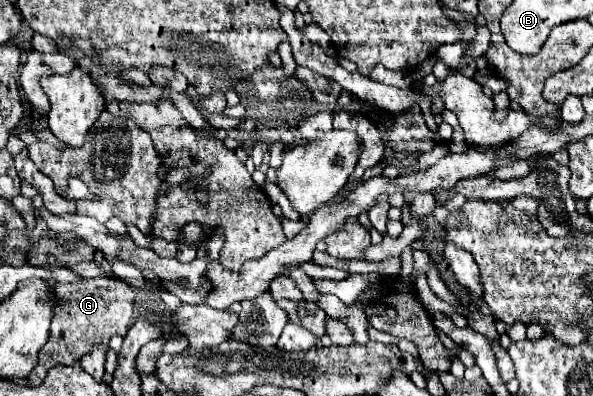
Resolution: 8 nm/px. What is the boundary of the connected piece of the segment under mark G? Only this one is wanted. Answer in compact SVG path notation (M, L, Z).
M96 277L74 283L56 283L52 289L58 297L58 305L52 317L49 339L39 353L40 359L46 359L46 371L58 363L72 365L74 361L80 361L96 345L108 349L108 341L114 333L126 335L134 313L134 291L124 281Z

